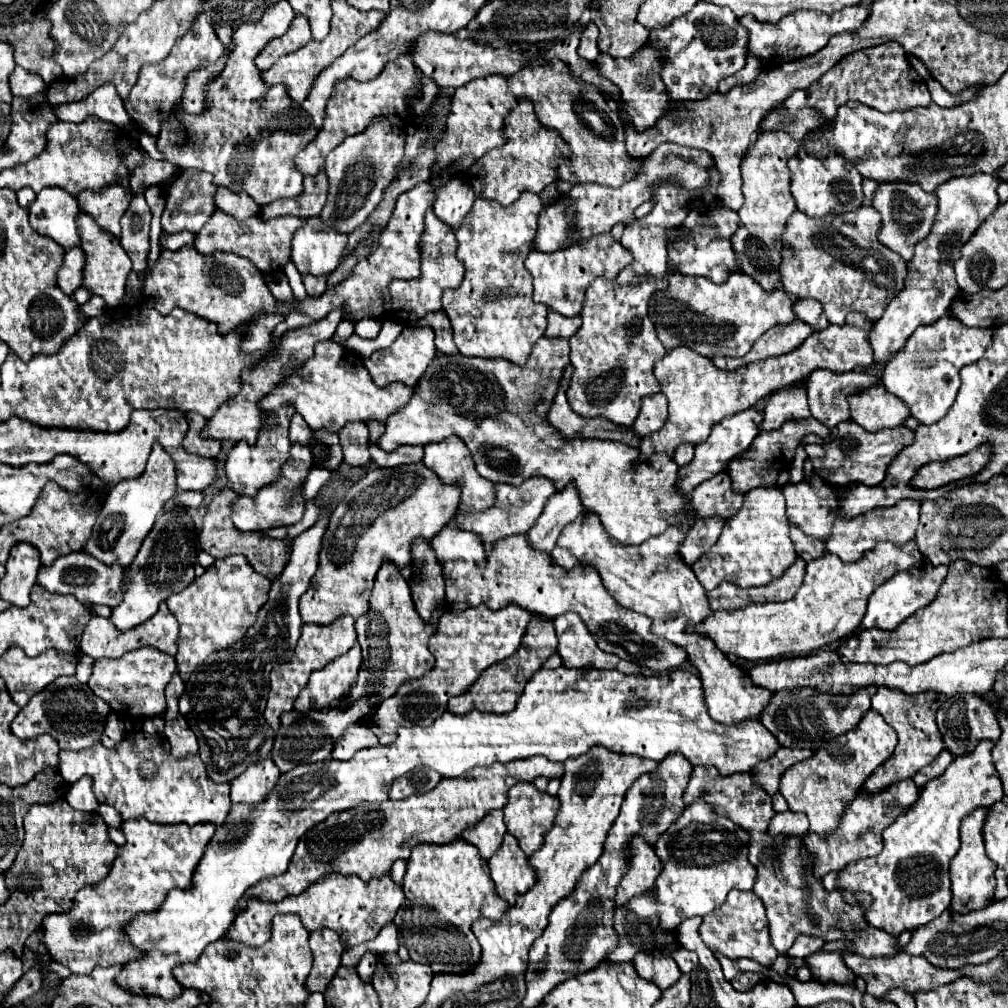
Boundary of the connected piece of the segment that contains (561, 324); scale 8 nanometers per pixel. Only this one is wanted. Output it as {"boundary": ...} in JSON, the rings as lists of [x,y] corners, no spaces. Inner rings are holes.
{"boundary":[[[549,312],[549,326],[545,336],[549,338],[571,338],[579,330],[579,316],[577,318],[565,318],[557,312]]]}

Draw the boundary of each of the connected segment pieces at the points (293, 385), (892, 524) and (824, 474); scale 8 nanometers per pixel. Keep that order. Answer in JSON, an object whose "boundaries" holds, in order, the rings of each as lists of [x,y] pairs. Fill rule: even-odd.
{"boundaries":[[[[323,340],[315,344],[315,356],[299,372],[289,376],[283,386],[279,384],[271,394],[267,394],[259,402],[259,406],[263,410],[275,412],[283,404],[291,404],[305,418],[311,430],[327,430],[339,434],[339,430],[347,422],[355,420],[377,420],[385,424],[391,414],[395,414],[399,408],[403,408],[403,404],[411,400],[413,390],[413,386],[407,386],[403,382],[393,382],[385,388],[379,388],[359,356],[345,354],[339,344]]],[[[899,500],[891,508],[875,508],[855,518],[839,518],[835,520],[831,540],[827,540],[827,552],[839,556],[843,562],[857,562],[879,540],[891,540],[895,544],[905,544],[913,540],[917,524],[919,524],[919,502],[915,500]]],[[[845,420],[837,424],[837,434],[833,436],[833,440],[825,444],[807,444],[805,450],[809,454],[809,460],[813,462],[815,474],[827,480],[827,484],[863,482],[867,486],[879,486],[885,478],[885,470],[889,462],[899,454],[903,446],[909,446],[911,442],[913,442],[913,432],[905,426],[899,426],[895,430],[867,432],[859,424]]]]}

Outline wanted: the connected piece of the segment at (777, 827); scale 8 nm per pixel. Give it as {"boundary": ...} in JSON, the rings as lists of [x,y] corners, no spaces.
{"boundary":[[[787,810],[787,812],[783,812],[783,814],[775,814],[775,816],[773,816],[773,820],[771,820],[767,832],[769,832],[771,836],[777,836],[777,834],[787,834],[787,836],[799,834],[799,836],[803,836],[807,830],[809,830],[809,820],[807,820],[807,816],[803,816],[803,812],[797,814],[797,812]]]}

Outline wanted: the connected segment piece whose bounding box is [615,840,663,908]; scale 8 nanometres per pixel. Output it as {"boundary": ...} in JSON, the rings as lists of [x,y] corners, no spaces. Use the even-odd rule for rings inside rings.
{"boundary":[[[631,840],[631,848],[631,868],[627,876],[623,876],[619,892],[615,896],[617,908],[627,906],[631,898],[653,890],[657,876],[663,870],[663,864],[651,844],[647,844],[645,840]]]}

